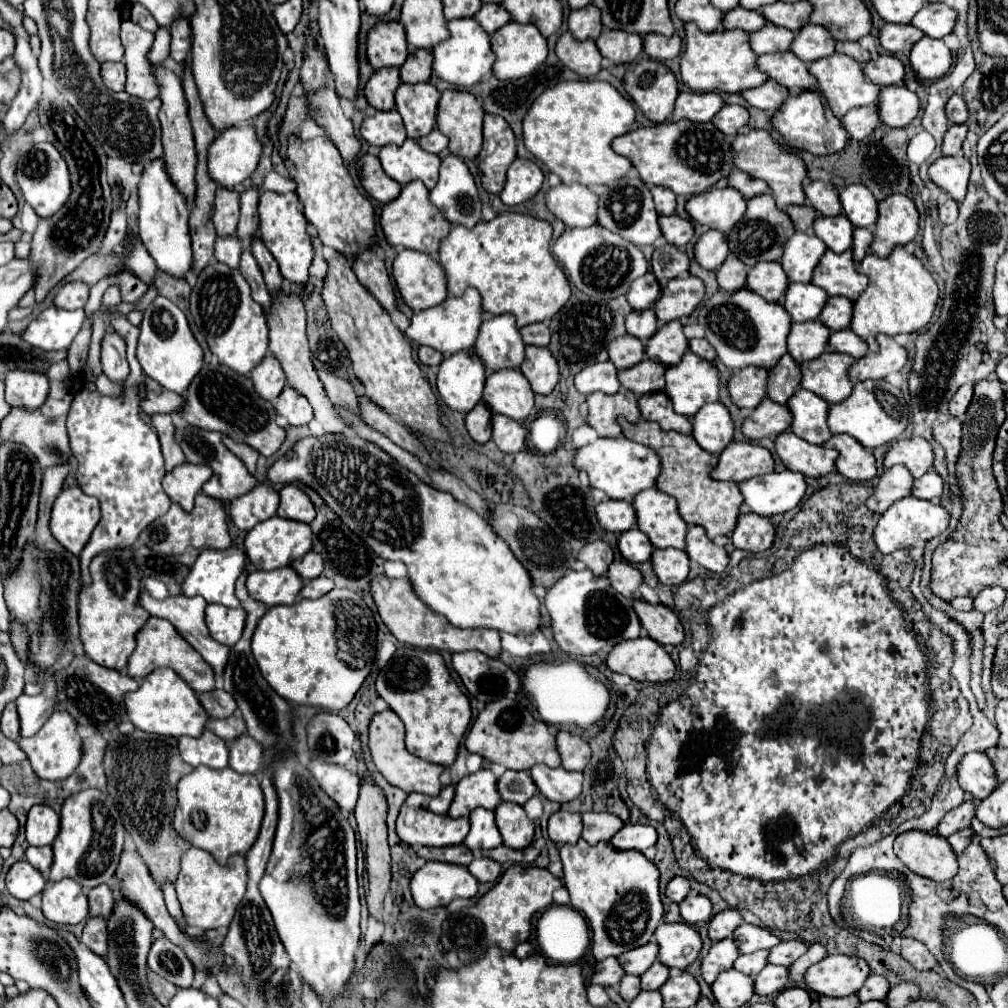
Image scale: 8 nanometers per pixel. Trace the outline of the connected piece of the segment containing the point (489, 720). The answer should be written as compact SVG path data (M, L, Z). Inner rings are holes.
M507 696L489 702L485 710L479 712L465 738L465 746L469 752L503 764L509 770L529 770L535 764L545 764L549 768L559 766L553 730L543 720L537 720L523 704L517 704Z

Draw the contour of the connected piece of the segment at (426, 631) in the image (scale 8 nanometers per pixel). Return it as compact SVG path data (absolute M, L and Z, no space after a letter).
M375 576L371 580L371 596L379 610L381 620L389 628L389 632L403 644L417 646L423 650L447 650L447 652L463 652L463 650L479 650L491 658L497 658L501 652L499 632L489 628L455 628L447 624L441 616L435 616L413 592L407 578L387 578Z

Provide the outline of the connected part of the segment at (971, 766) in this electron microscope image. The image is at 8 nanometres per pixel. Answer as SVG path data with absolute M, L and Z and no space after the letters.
M969 752L957 764L957 780L965 792L983 800L995 790L995 772L983 752Z

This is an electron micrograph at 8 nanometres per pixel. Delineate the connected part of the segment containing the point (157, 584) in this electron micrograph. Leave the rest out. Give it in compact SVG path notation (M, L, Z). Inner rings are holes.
M145 578L145 588L149 588L151 596L155 596L155 598L167 598L167 594L169 594L167 586L157 578Z

